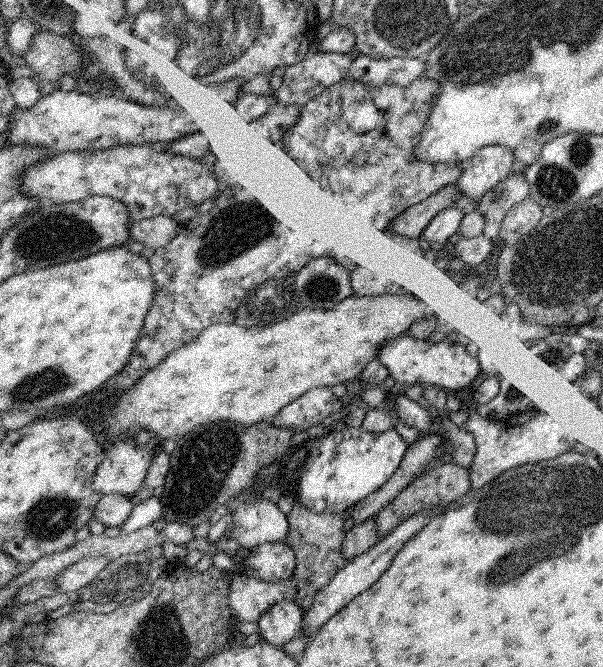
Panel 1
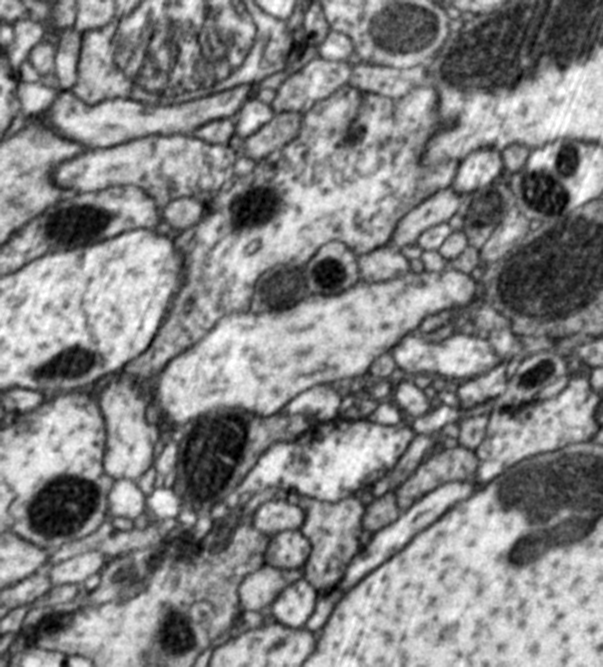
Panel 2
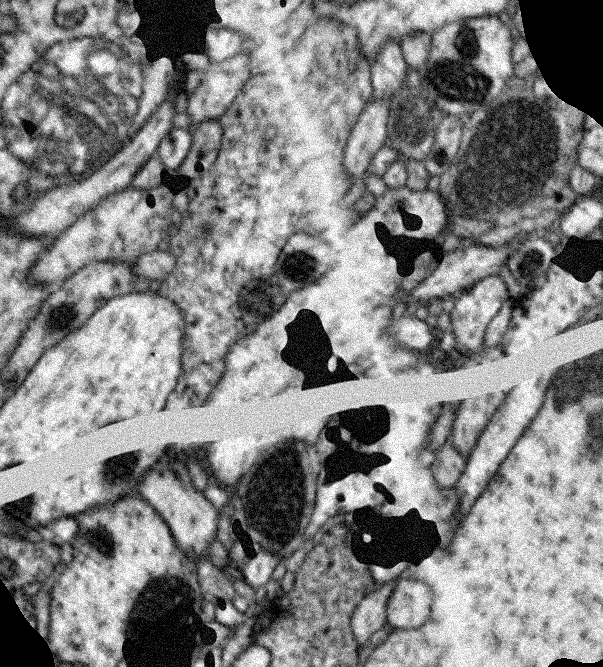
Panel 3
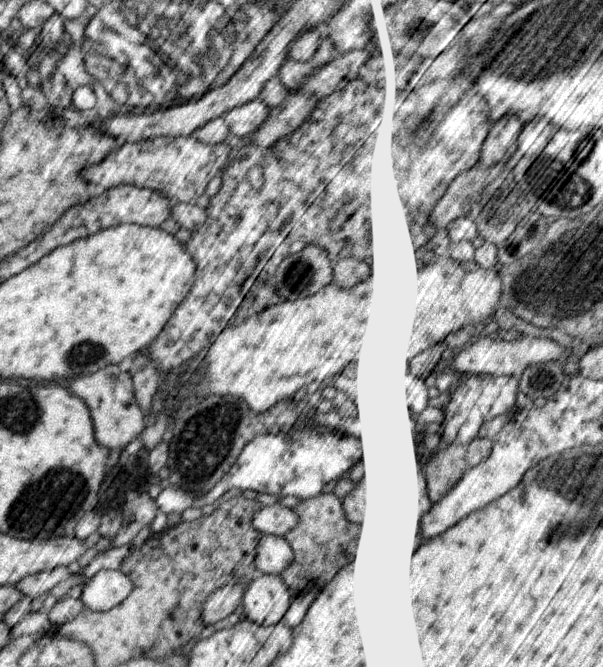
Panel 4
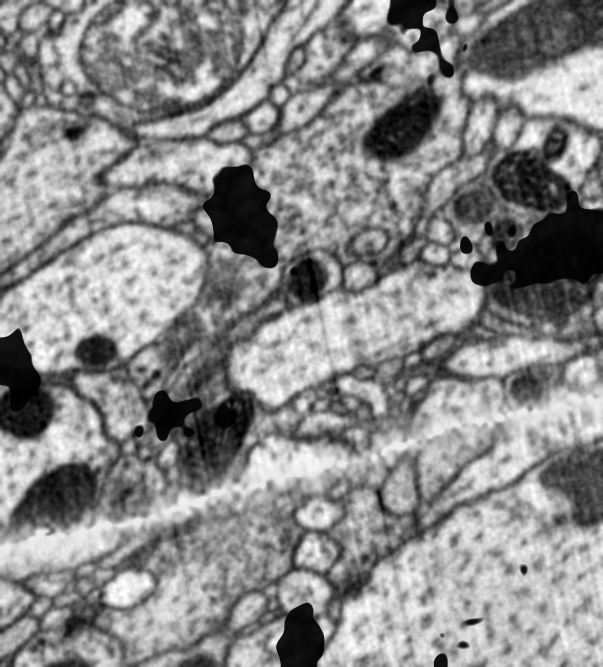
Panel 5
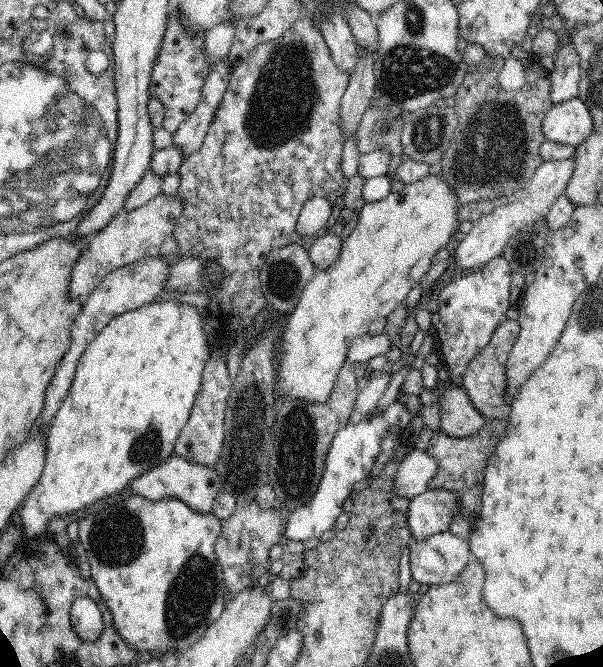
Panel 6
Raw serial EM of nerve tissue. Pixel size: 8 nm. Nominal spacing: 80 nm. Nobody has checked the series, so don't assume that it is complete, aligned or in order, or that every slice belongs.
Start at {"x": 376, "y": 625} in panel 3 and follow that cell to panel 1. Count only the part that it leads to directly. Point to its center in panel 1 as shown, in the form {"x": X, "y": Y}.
{"x": 249, "y": 600}

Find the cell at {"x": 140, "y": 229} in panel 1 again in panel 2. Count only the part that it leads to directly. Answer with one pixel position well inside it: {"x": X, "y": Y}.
{"x": 184, "y": 213}

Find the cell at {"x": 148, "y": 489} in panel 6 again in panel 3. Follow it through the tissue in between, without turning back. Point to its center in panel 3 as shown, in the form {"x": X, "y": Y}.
{"x": 192, "y": 516}

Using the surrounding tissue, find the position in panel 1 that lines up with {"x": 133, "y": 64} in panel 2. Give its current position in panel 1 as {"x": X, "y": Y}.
{"x": 131, "y": 67}

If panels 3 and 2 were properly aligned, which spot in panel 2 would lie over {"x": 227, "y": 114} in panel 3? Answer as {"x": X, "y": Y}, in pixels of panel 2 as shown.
{"x": 319, "y": 106}

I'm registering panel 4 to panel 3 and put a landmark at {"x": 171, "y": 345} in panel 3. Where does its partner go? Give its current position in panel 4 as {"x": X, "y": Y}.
{"x": 163, "y": 296}

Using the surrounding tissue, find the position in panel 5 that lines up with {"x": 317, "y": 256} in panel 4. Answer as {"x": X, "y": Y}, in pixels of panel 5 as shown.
{"x": 327, "y": 257}

